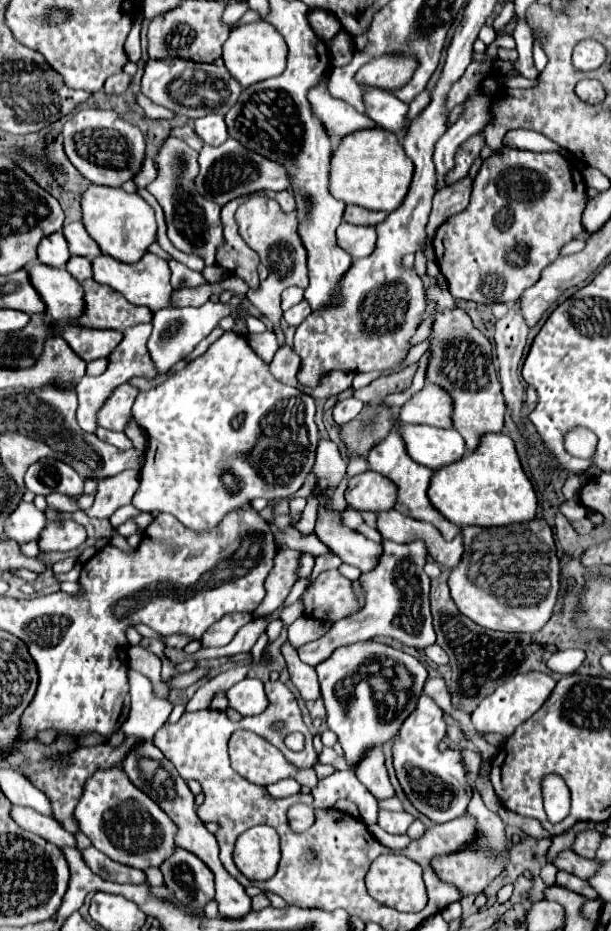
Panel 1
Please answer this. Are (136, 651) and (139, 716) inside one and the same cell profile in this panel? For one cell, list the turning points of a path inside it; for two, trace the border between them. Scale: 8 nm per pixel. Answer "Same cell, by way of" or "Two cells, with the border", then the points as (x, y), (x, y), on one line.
Two cells, with the border (128, 667), (144, 674), (151, 680), (155, 696), (167, 699)

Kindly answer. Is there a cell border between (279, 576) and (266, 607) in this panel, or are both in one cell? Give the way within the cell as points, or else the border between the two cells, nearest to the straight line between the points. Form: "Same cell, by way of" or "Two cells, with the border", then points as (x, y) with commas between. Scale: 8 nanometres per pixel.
Same cell, by way of (276, 592)

